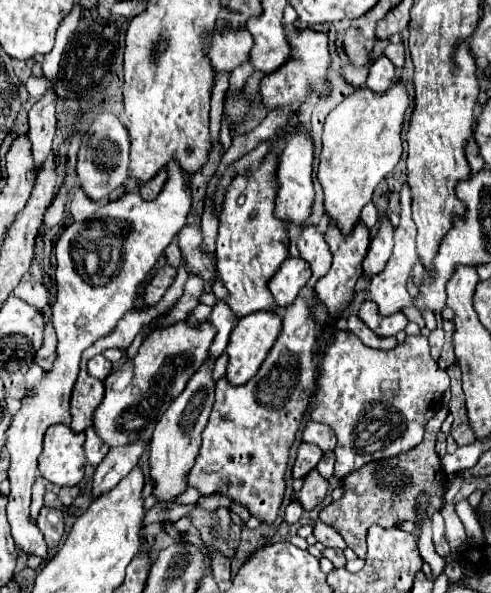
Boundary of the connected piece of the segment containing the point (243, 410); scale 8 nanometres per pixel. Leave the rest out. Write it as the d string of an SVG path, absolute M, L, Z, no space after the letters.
M314 226L302 230L302 234L298 238L298 250L300 250L300 258L304 258L310 264L312 278L300 290L296 302L284 310L280 338L276 340L274 348L268 352L260 370L244 386L232 386L226 376L222 376L216 382L216 402L214 402L210 420L208 420L204 434L202 434L200 454L196 456L196 462L186 478L188 486L196 488L202 496L212 496L212 494L228 496L232 502L246 506L250 510L250 514L256 516L260 522L268 522L268 524L276 522L276 518L278 518L278 512L280 512L280 506L284 500L284 492L286 492L284 476L288 470L290 448L302 428L304 414L306 414L310 400L316 392L318 324L312 314L312 308L318 304L318 298L316 298L314 286L328 272L330 262L332 262L332 254L328 250L328 244L326 244L324 236L318 232L318 228L314 228Z

